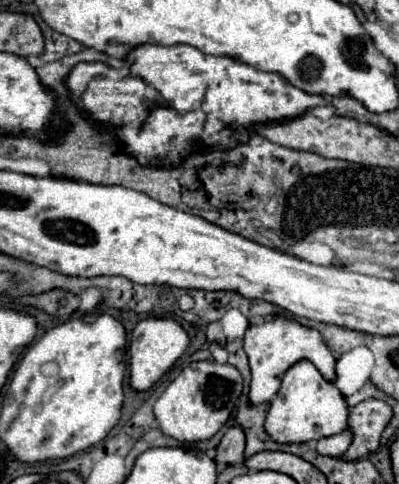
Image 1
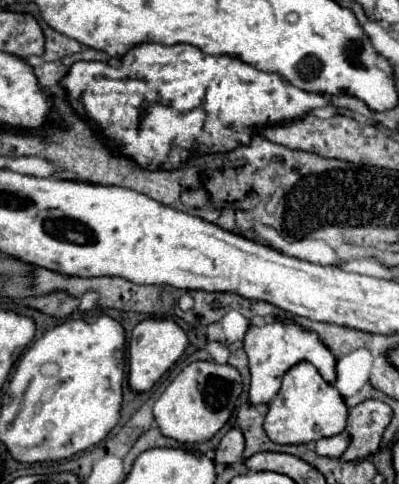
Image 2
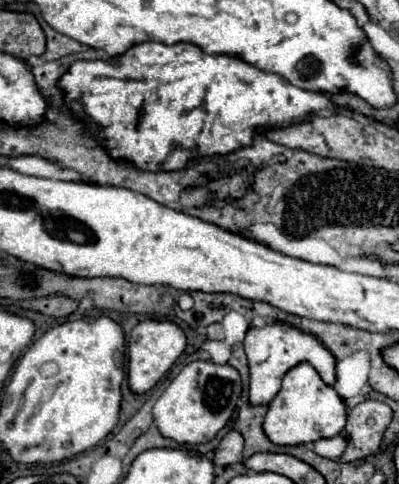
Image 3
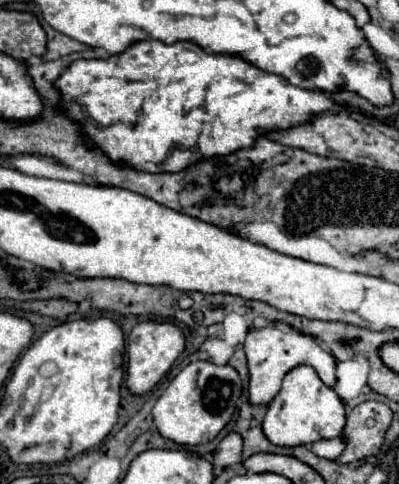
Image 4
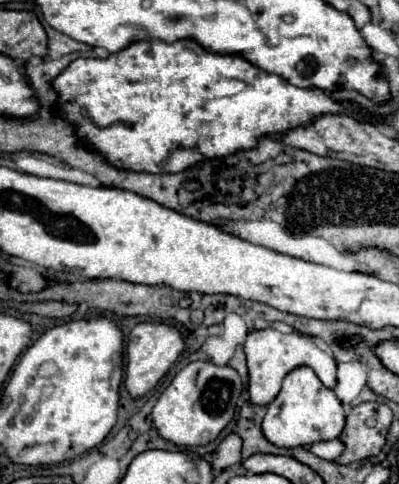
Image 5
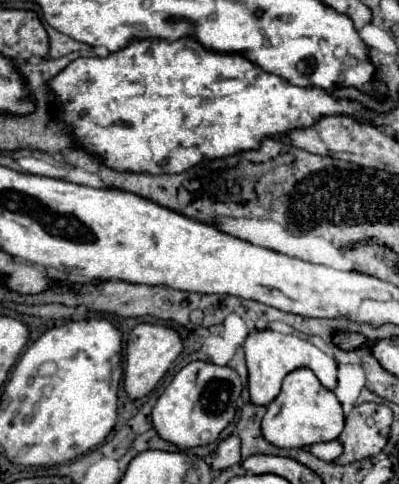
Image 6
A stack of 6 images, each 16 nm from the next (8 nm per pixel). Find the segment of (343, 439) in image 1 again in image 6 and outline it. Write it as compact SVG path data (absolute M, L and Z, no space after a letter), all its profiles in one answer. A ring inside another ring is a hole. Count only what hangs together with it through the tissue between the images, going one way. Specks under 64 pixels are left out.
M330 440L330 442L318 442L318 444L312 444L310 446L310 452L322 460L328 460L328 462L334 462L340 454L342 454L342 444L338 440Z

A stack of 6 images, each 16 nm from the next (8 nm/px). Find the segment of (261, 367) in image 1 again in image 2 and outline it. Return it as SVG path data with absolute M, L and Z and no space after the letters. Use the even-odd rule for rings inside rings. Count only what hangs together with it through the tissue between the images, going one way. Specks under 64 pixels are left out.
M276 318L262 326L250 326L244 336L244 352L248 354L250 360L250 374L252 374L250 402L252 404L268 404L280 390L284 372L302 360L312 362L326 382L332 384L336 380L336 358L326 348L318 332L302 328L290 318Z

